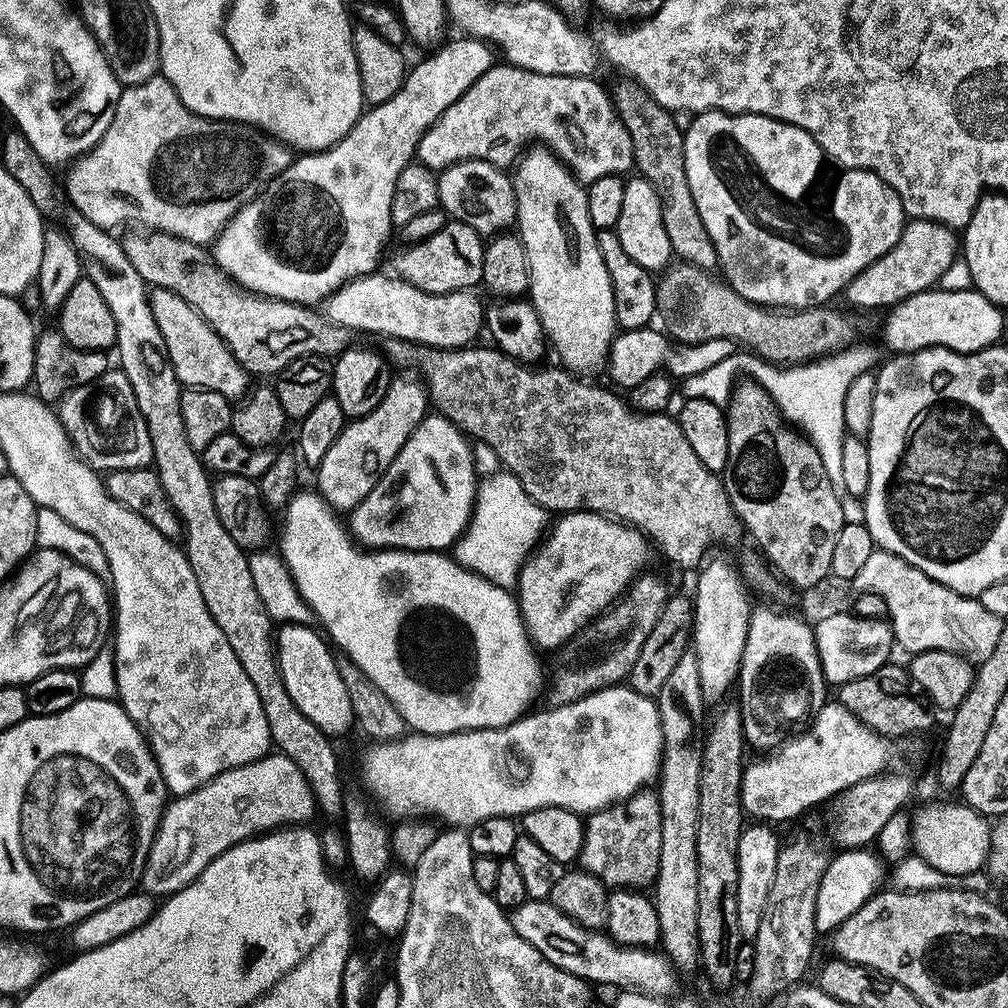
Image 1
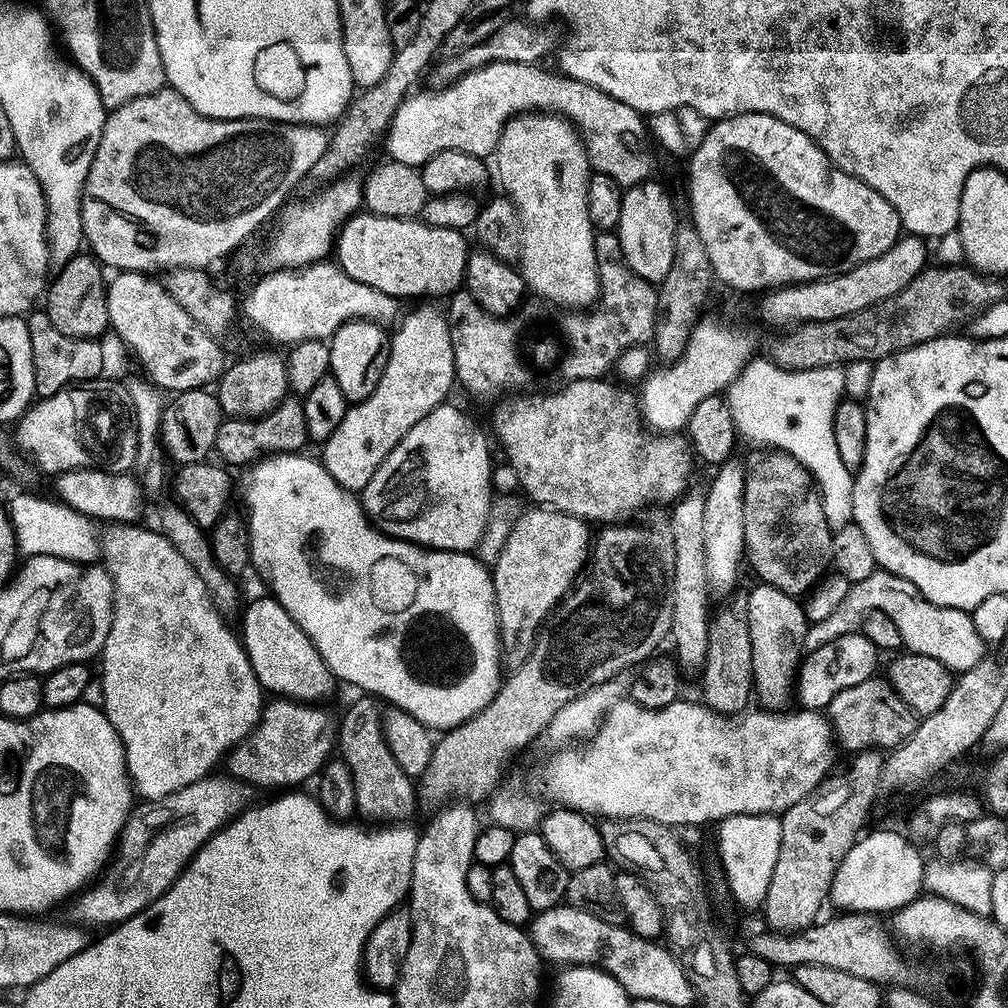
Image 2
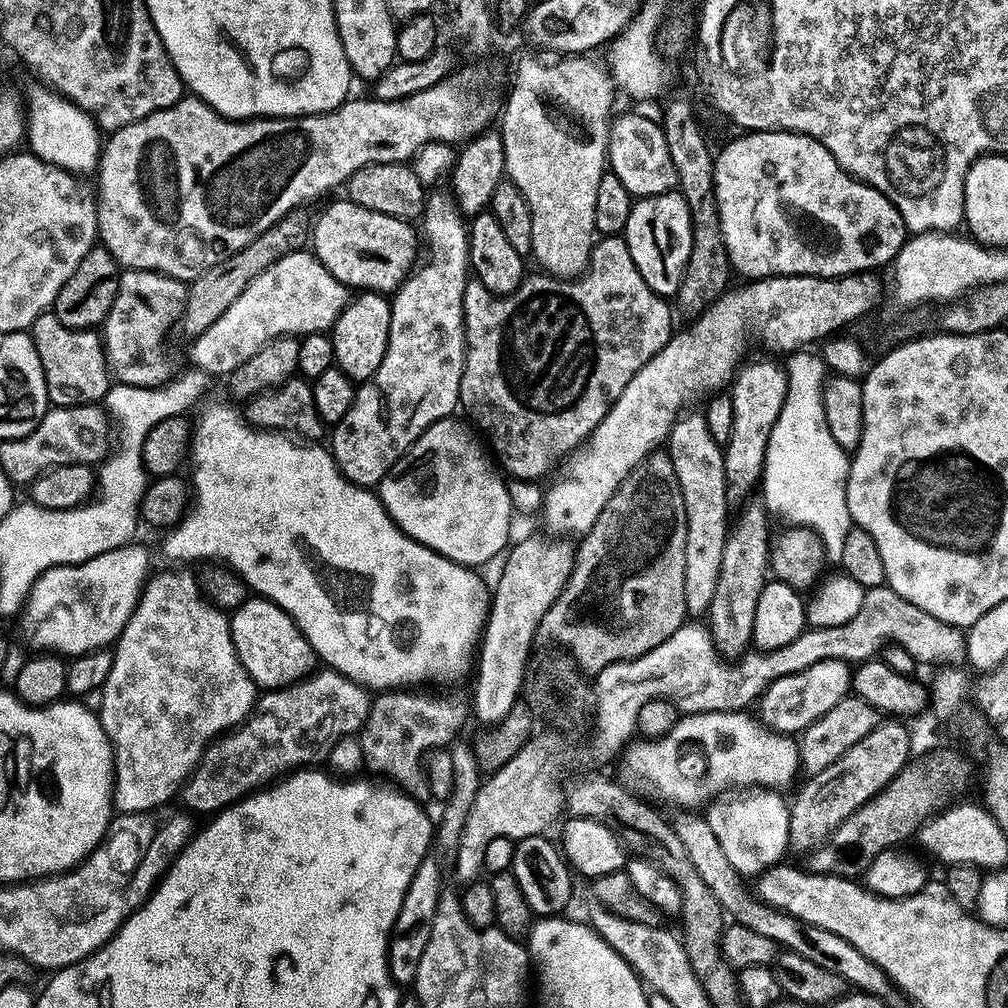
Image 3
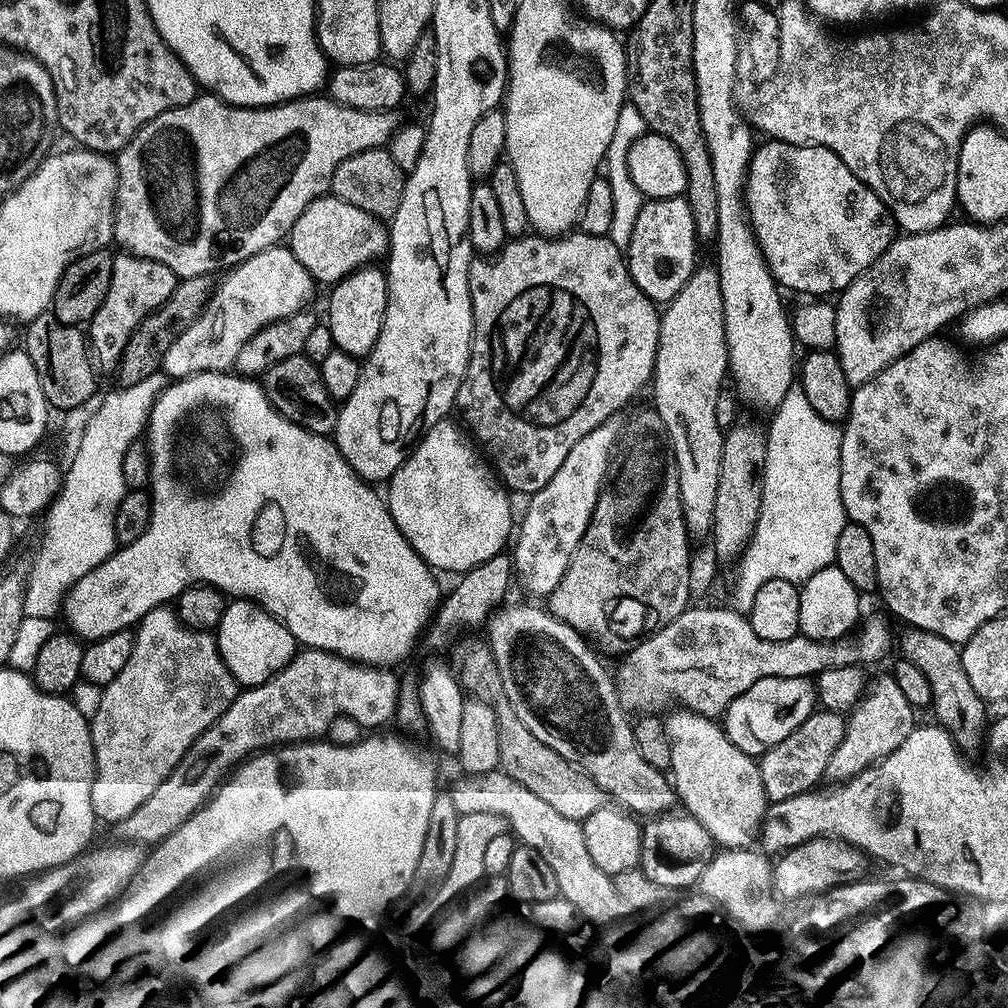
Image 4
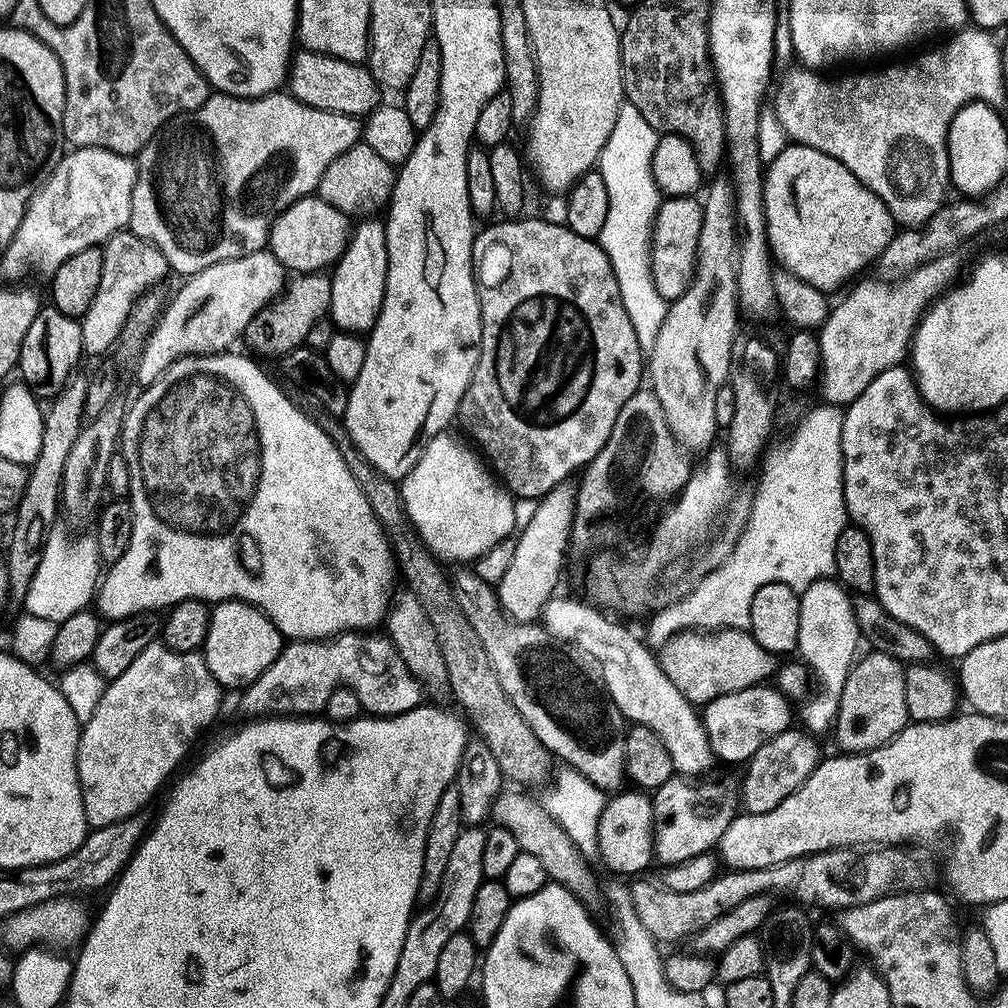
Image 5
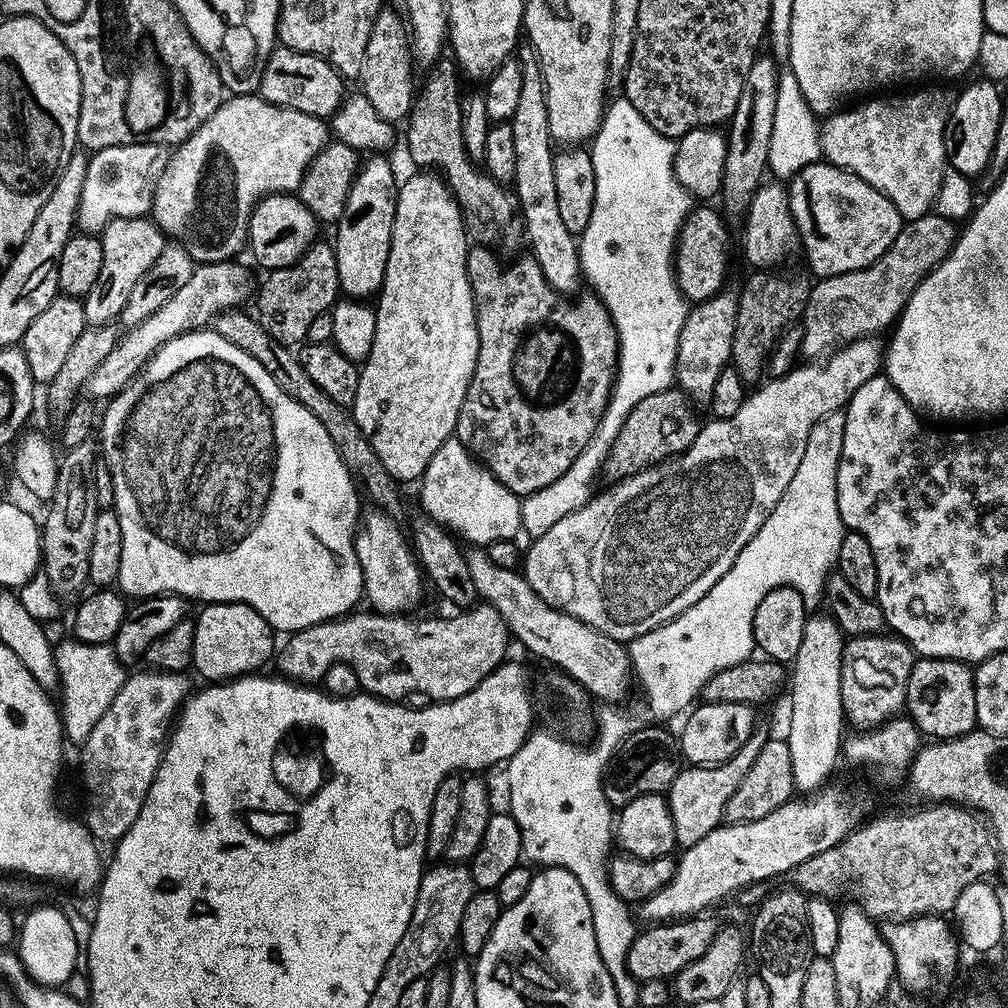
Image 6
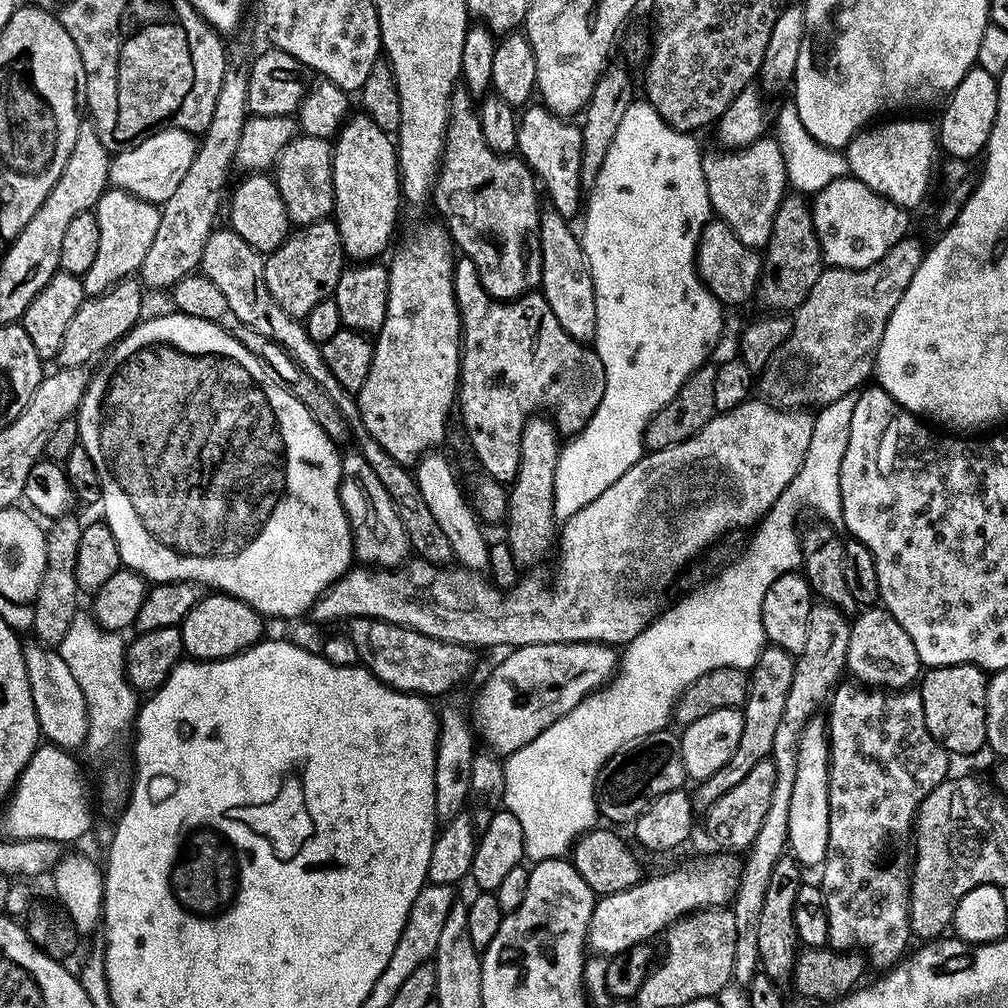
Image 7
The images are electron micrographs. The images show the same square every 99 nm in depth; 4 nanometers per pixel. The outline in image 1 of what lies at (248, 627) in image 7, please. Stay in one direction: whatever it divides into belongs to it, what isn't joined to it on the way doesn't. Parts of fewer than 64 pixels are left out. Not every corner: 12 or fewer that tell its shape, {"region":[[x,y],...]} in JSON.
{"region":[[280,624],[276,661],[294,706],[329,738],[354,724],[329,641]]}

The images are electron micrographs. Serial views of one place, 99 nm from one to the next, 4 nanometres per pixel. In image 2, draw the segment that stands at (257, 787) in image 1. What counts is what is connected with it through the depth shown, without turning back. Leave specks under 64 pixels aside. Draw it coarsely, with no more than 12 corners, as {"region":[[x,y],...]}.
{"region":[[209,774],[133,807],[118,853],[67,905],[122,924],[158,899],[249,785]]}

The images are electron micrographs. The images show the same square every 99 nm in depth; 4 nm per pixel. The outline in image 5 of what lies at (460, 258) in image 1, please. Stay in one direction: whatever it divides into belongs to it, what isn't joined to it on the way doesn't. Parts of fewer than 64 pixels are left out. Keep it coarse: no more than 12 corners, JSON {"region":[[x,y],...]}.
{"region":[[319,195],[272,223],[267,251],[289,273],[323,273],[350,220]]}

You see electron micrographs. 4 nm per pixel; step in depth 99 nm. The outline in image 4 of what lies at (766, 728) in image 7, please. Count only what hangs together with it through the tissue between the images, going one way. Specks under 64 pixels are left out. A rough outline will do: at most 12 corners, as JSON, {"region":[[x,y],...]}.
{"region":[[683,810],[643,821],[638,866],[658,886],[691,889],[711,834]]}

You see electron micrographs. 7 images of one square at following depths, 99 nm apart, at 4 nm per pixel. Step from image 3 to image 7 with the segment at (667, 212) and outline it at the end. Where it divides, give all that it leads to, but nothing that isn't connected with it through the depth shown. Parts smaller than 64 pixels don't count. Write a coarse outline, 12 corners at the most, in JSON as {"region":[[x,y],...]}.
{"region":[[709,219],[696,271],[721,305],[756,294],[762,256]]}

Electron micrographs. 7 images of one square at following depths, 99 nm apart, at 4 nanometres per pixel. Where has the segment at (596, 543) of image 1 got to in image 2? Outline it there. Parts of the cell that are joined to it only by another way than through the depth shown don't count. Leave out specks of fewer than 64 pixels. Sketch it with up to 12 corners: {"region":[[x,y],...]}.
{"region":[[536,506],[491,569],[505,665],[590,560],[589,525]]}

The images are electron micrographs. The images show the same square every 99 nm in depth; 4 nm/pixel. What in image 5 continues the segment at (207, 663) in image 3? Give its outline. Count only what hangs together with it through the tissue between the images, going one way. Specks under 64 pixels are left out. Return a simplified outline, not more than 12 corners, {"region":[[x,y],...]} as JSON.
{"region":[[146,646],[83,721],[89,829],[137,815],[215,722],[199,651]]}

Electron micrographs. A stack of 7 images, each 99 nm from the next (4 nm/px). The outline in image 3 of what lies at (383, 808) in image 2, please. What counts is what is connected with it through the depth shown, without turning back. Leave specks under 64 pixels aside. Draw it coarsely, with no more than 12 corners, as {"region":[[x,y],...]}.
{"region":[[389,689],[358,733],[365,769],[431,799],[424,757],[471,717],[464,695]]}

